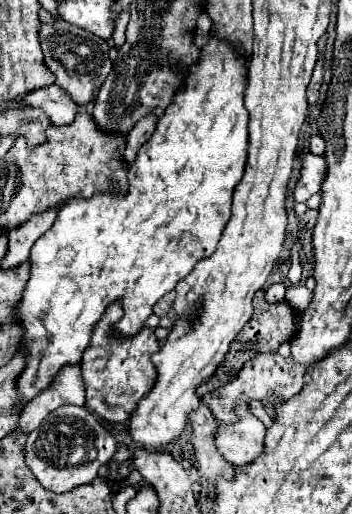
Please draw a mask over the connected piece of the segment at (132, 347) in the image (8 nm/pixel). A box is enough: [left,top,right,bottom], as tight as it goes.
[81,303,159,423]

